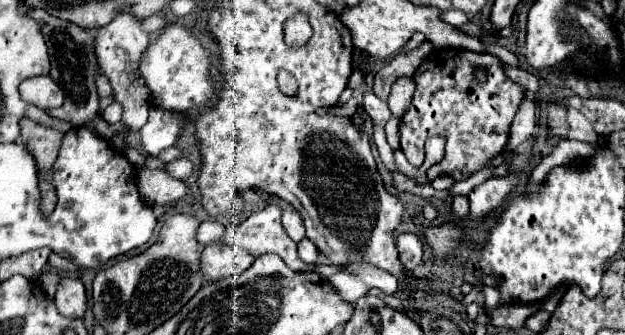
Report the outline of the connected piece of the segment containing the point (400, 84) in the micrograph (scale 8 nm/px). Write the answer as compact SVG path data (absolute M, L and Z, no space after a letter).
M399 78L393 88L391 88L391 94L387 98L387 104L393 112L393 116L403 116L407 112L407 108L411 106L411 98L413 98L413 90L415 90L415 82L413 78Z

